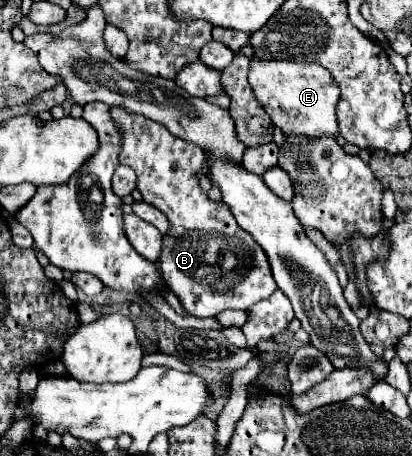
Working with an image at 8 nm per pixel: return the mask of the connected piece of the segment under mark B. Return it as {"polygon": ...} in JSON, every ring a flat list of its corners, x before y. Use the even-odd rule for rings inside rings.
{"polygon":[[112,106,110,112,124,132,120,164,134,168,144,202,162,210,170,222,158,266,164,282,180,298,186,312,208,318,218,316,226,308,250,310,260,300,266,300,278,288,268,256,248,232,240,230,228,206,222,200,210,200,200,188,198,176,204,166,204,150,172,136,166,126,142,114,132,114,118,106],[224,242,240,242,240,252,236,252,234,244,224,248]]}

